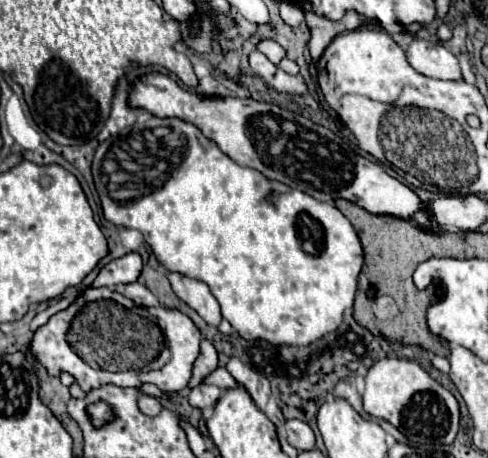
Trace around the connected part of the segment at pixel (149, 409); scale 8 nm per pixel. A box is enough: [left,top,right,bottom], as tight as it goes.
[139,395,163,415]

